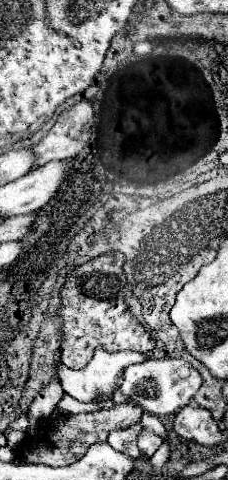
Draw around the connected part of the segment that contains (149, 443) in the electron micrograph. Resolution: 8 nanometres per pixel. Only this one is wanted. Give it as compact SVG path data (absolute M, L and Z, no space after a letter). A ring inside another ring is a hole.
M147 431L139 433L139 449L143 453L155 453L161 443L163 443L163 439L157 437L157 435L153 435L153 433L147 433Z

